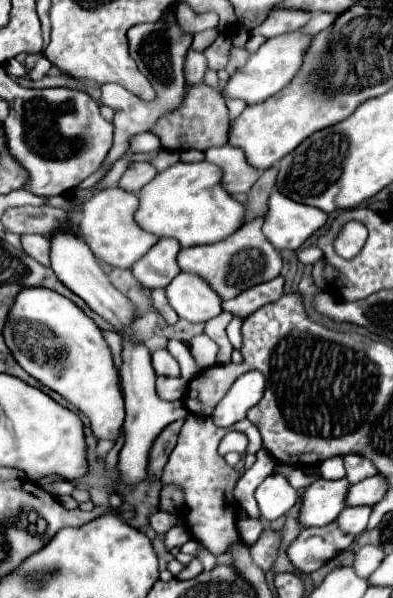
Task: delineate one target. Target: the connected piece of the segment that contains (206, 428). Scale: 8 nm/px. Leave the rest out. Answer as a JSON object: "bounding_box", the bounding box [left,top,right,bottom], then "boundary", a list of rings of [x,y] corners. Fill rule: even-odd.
{"bounding_box":[161,414,241,556],"boundary":[[[189,414],[181,428],[179,442],[175,450],[171,452],[161,477],[162,486],[177,484],[181,488],[181,492],[185,494],[183,516],[187,518],[187,530],[191,532],[193,538],[197,538],[203,546],[207,546],[207,550],[213,552],[215,556],[229,552],[229,548],[233,546],[233,540],[239,538],[237,526],[235,526],[239,504],[233,496],[233,488],[237,480],[241,478],[241,472],[229,466],[225,458],[217,452],[217,446],[223,434],[227,434],[229,430],[233,428],[219,428],[207,416]]]}

